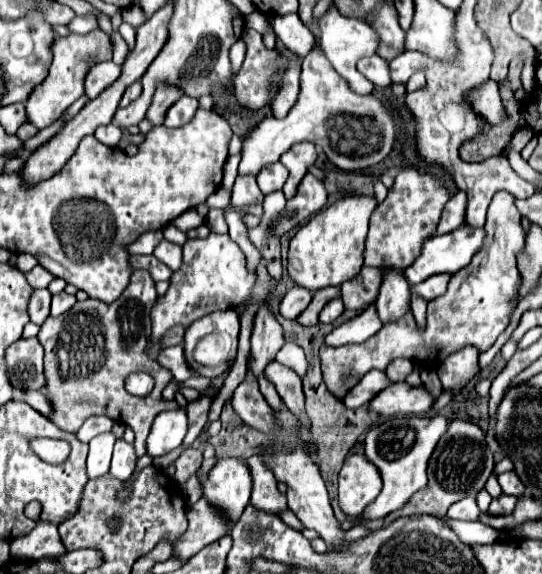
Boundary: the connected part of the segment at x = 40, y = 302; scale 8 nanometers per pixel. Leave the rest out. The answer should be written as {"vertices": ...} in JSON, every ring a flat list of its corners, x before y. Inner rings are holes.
{"vertices":[[48,288,32,290,30,302,28,302,28,314,34,324,42,324,50,316,50,300,52,300,52,294]]}

